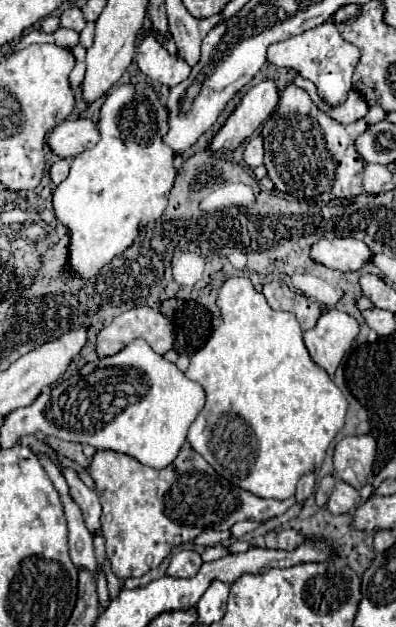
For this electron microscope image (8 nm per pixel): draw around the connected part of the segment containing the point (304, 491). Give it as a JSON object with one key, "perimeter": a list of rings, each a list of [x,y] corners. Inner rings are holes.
{"perimeter":[[[309,472],[309,474],[301,476],[301,480],[299,480],[299,484],[297,484],[297,494],[295,494],[295,498],[297,498],[299,504],[305,502],[305,500],[311,496],[311,492],[313,492],[313,488],[315,488],[315,480],[317,480],[315,472]]]}

